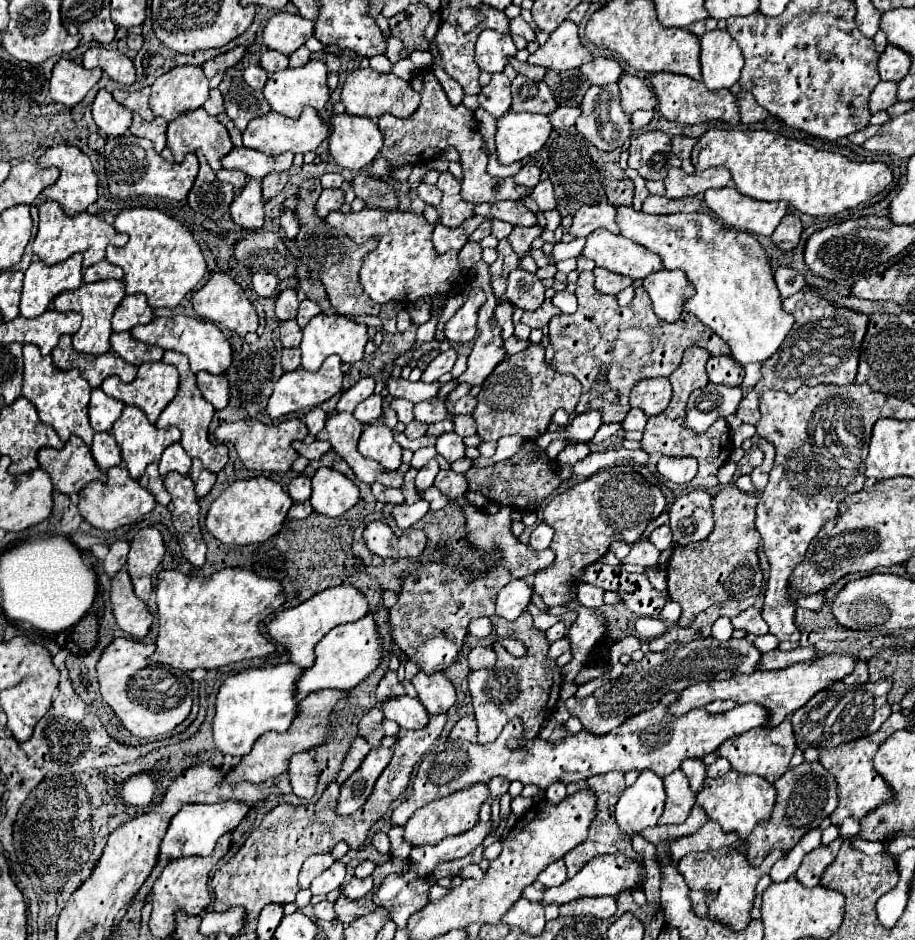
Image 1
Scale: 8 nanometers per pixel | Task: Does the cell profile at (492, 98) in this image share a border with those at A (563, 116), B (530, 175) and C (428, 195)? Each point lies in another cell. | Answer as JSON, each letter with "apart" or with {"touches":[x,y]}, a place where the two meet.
{"A":"apart","B":"apart","C":"apart"}

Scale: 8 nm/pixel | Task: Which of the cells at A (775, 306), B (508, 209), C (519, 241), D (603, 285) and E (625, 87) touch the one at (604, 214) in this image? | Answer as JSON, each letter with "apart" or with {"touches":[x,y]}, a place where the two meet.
{"A":{"touches":[615,220]},"B":"apart","C":"apart","D":"apart","E":"apart"}

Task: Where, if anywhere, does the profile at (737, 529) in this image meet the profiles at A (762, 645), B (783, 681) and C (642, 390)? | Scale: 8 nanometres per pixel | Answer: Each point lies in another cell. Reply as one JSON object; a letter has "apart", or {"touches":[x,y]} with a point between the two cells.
{"A":"apart","B":"apart","C":"apart"}

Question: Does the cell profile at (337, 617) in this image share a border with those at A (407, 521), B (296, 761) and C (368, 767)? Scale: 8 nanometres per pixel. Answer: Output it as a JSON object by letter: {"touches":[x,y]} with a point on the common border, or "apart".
{"A":"apart","B":"apart","C":"apart"}

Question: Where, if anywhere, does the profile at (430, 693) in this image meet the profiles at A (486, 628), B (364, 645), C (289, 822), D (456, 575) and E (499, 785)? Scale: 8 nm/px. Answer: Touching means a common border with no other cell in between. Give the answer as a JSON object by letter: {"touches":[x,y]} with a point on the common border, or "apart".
{"A":"apart","B":"apart","C":{"touches":[438,713]},"D":{"touches":[432,672]},"E":"apart"}

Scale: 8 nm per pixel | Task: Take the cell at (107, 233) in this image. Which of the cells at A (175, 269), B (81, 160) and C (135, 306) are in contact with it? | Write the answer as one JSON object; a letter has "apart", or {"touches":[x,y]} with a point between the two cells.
{"A":{"touches":[115,245]},"B":{"touches":[63,209]},"C":"apart"}

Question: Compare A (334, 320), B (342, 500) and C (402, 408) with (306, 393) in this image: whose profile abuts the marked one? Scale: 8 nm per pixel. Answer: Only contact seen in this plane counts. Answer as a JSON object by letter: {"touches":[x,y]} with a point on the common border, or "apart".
{"A":{"touches":[322,363]},"B":"apart","C":"apart"}

